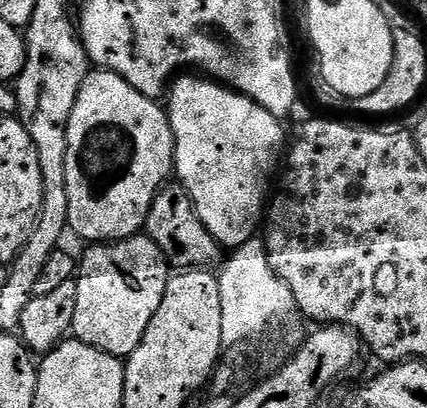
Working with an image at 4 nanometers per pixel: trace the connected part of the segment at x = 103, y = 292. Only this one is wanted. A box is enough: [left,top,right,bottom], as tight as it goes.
[72,234,171,358]

